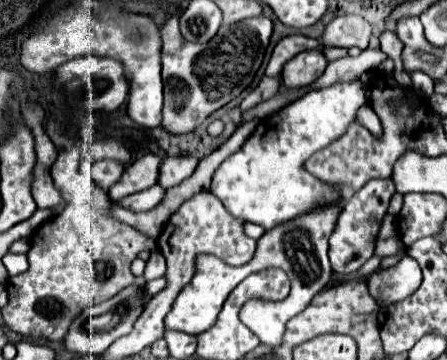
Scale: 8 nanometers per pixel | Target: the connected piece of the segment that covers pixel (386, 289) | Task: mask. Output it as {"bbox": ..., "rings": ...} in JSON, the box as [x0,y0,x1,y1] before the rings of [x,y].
{"bbox":[367,255,421,307],"rings":[[[405,255],[397,265],[389,269],[377,269],[367,277],[367,287],[371,297],[379,307],[403,301],[421,285],[421,267],[419,263]]]}

